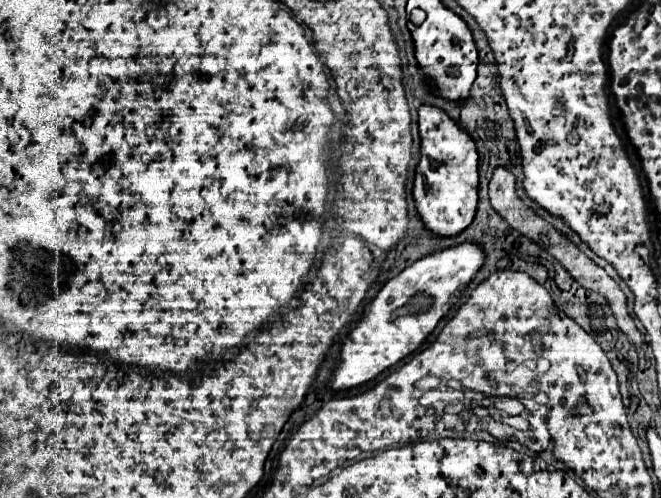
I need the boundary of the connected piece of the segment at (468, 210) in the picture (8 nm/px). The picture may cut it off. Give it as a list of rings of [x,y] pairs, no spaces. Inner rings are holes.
[[[433,106],[419,108],[421,160],[415,170],[413,198],[423,226],[433,236],[457,236],[473,220],[477,210],[479,154],[473,138],[459,128],[443,110]]]

